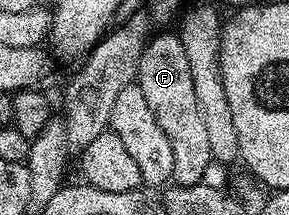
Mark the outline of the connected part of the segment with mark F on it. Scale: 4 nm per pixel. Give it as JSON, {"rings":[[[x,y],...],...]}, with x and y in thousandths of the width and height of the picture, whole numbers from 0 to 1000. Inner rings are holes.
{"rings":[[[626,158],[547,163],[516,186],[484,265],[474,395],[512,470],[512,507],[540,544],[581,674],[595,674],[599,847],[623,870],[661,870],[668,851],[716,828],[713,791],[734,763],[720,619],[706,544],[692,544],[692,488],[678,488],[678,414],[664,400],[664,316],[651,307],[651,247],[637,247]]]}

